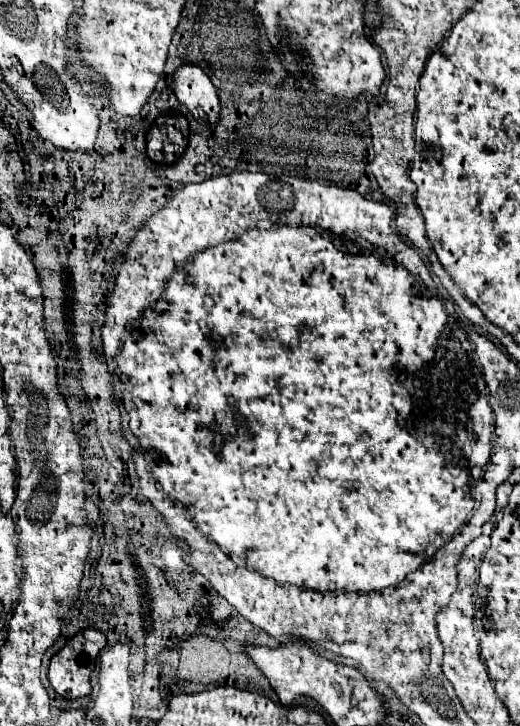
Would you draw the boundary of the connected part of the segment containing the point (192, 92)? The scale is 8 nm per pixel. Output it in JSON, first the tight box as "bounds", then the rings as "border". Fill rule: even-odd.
{"bounds":[172,64,220,124],"border":[[[194,64],[180,66],[172,76],[172,90],[176,98],[186,104],[192,116],[202,124],[218,122],[220,102],[214,84],[202,68]]]}

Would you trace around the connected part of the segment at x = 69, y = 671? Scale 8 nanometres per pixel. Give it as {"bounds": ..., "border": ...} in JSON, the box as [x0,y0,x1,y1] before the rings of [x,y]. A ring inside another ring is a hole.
{"bounds":[48,628,106,700],"border":[[[86,628],[72,636],[66,646],[52,656],[48,678],[52,688],[76,700],[90,694],[90,674],[96,668],[96,656],[106,646],[106,636],[94,628]]]}

